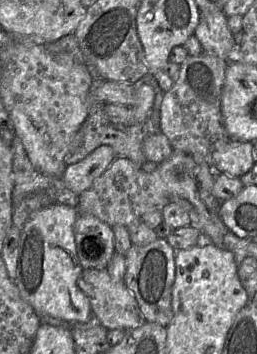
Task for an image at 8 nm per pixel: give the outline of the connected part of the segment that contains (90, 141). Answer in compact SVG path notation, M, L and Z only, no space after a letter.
M150 74L148 85L154 89L155 93L152 111L143 124L133 124L129 126L116 126L117 124L110 122L104 112L104 105L107 103L101 102L98 98L93 97L89 93L88 114L80 127L81 144L77 149L72 150L65 157L65 164L75 164L84 159L96 148L103 145L109 145L113 148L117 157L125 157L141 167L142 164L146 161L142 151L143 141L148 136L160 131L160 106L162 103L163 95L165 93L158 85L156 77L152 74Z

